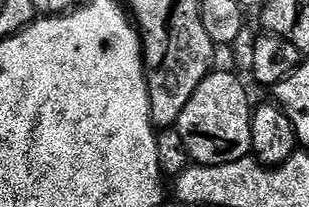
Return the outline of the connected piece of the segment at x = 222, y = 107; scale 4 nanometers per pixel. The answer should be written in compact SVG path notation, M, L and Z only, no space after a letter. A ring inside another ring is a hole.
M219 69L209 72L203 83L195 87L195 95L191 95L187 107L183 107L183 115L179 115L175 126L179 135L183 135L190 162L199 165L235 163L253 151L251 123L254 106L249 105L249 93L235 74Z

